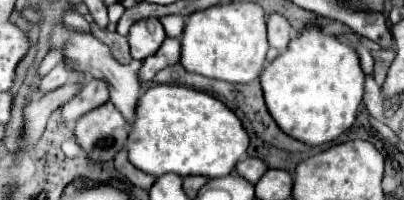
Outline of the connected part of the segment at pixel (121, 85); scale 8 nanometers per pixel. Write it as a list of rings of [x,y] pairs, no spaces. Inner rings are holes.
[[[56,25],[52,29],[52,45],[66,47],[66,63],[70,63],[70,67],[74,67],[74,73],[88,73],[90,77],[96,79],[106,79],[106,83],[110,83],[110,101],[118,107],[118,111],[126,117],[126,121],[132,125],[134,117],[136,117],[136,105],[138,99],[142,95],[142,87],[138,81],[138,69],[140,69],[140,61],[132,61],[130,65],[120,65],[112,55],[110,49],[98,41],[94,35],[84,35],[84,33],[70,33],[70,29],[66,25]]]

